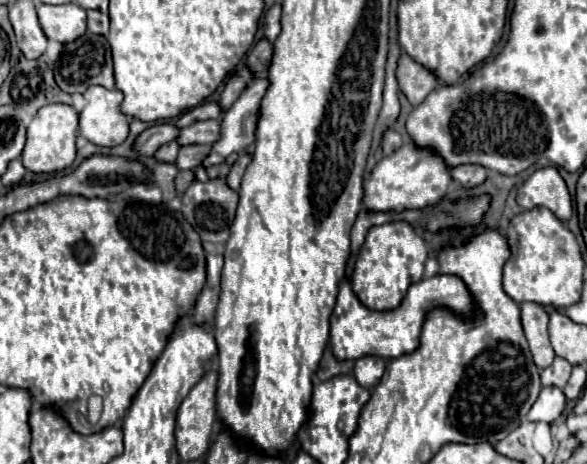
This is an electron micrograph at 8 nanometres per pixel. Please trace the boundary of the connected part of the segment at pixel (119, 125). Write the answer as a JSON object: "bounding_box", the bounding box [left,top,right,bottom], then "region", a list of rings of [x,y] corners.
{"bounding_box":[79,85,129,147],"region":[[[95,85],[89,87],[83,97],[85,107],[79,119],[79,135],[101,147],[121,145],[129,135],[129,121],[121,111],[123,93]]]}

